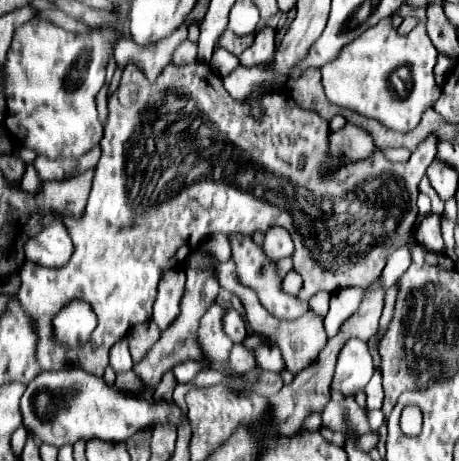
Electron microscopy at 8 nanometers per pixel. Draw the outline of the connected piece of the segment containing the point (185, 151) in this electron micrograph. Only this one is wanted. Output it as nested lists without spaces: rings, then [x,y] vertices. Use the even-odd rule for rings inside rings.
[[[135,62],[125,66],[119,88],[109,96],[105,136],[99,142],[101,160],[95,168],[93,188],[85,212],[81,218],[61,216],[61,222],[73,240],[71,260],[61,268],[23,264],[19,270],[23,282],[19,300],[23,308],[37,320],[37,358],[43,370],[63,370],[77,364],[89,374],[103,376],[103,370],[109,364],[111,346],[125,338],[129,328],[151,318],[153,300],[157,296],[157,282],[165,266],[169,266],[169,258],[171,264],[173,260],[175,264],[181,264],[183,256],[179,252],[187,250],[187,254],[193,254],[201,240],[211,234],[235,232],[253,236],[255,230],[265,234],[273,224],[281,224],[281,228],[291,232],[295,244],[293,268],[303,278],[303,286],[297,294],[299,300],[309,300],[321,290],[335,292],[339,288],[353,286],[367,288],[383,272],[389,254],[409,240],[409,228],[413,228],[417,220],[417,186],[425,176],[427,166],[435,160],[437,136],[431,134],[425,142],[421,142],[417,152],[413,152],[405,164],[389,162],[379,150],[373,152],[373,156],[367,160],[341,166],[337,188],[349,188],[349,192],[333,192],[333,188],[325,188],[325,184],[309,188],[305,180],[321,180],[313,172],[319,166],[317,162],[325,160],[329,138],[327,120],[323,120],[317,112],[299,108],[287,92],[269,94],[263,98],[263,102],[265,106],[261,108],[261,116],[255,118],[249,104],[233,100],[225,92],[221,76],[203,62],[193,62],[187,66],[169,64],[155,82],[149,82]],[[343,174],[345,184],[341,184]],[[293,188],[307,188],[305,192],[311,196],[307,200],[347,196],[349,202],[357,204],[355,220],[351,222],[347,218],[349,214],[345,214],[345,218],[337,222],[337,216],[333,218],[333,214],[339,212],[339,206],[317,210],[305,208],[305,198],[295,198]],[[351,224],[355,224],[355,232],[347,232]],[[69,300],[85,300],[97,314],[97,328],[79,348],[65,348],[53,340],[51,320]]]

